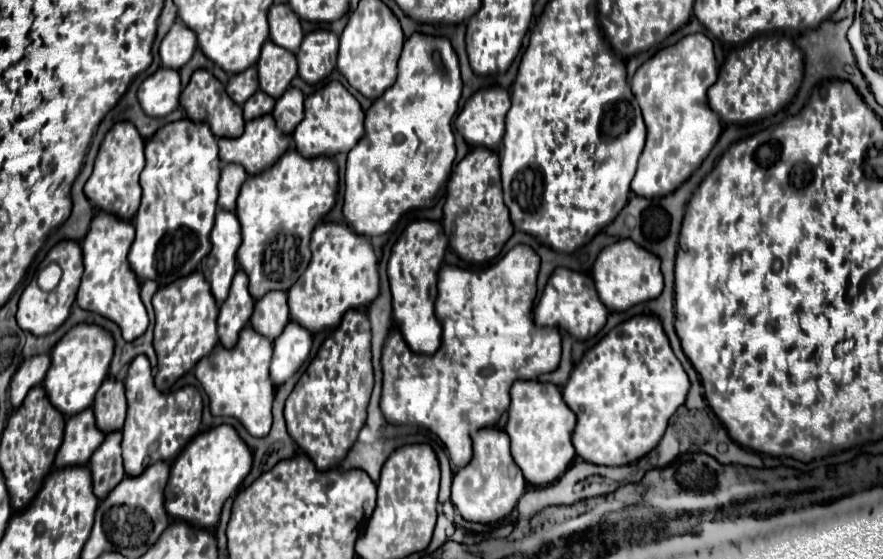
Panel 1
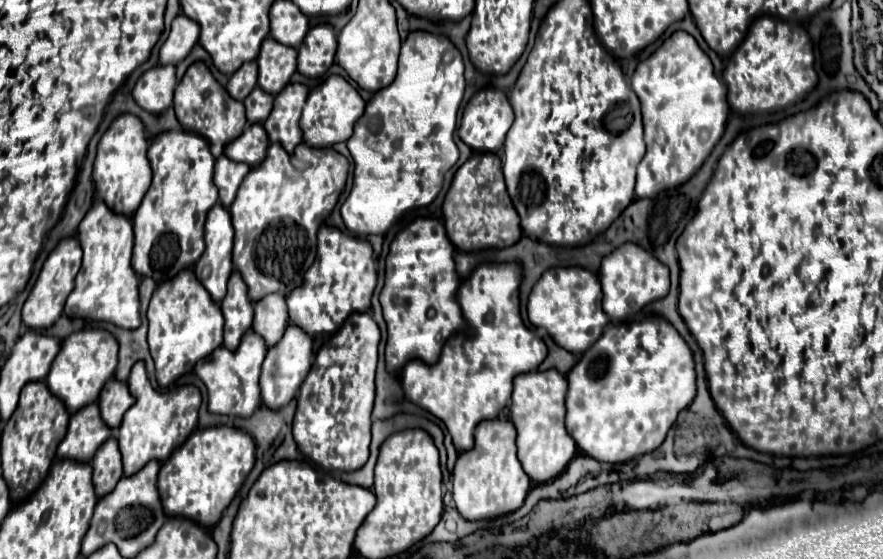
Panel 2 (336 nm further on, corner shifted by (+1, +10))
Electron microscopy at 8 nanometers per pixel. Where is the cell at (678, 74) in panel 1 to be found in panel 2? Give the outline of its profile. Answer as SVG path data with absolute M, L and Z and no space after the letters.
M679 30L637 66L631 88L641 100L647 142L647 154L637 168L635 194L651 198L661 190L685 184L711 154L723 136L729 114L727 86L713 74L713 64L695 38Z

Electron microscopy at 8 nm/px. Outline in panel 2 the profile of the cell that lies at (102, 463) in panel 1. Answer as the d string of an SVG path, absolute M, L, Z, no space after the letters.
M109 438L95 454L93 458L93 484L95 492L99 498L109 494L119 478L123 476L123 466L121 466L121 452L117 446L115 438Z

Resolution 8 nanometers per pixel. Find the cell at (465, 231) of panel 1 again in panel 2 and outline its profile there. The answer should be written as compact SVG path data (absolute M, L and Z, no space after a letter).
M475 152L457 172L443 202L449 240L457 250L473 252L485 248L507 248L521 238L519 216L505 188L501 160L491 152Z

